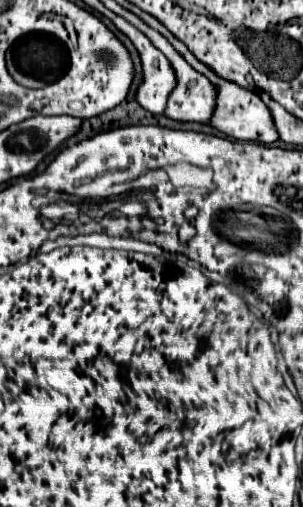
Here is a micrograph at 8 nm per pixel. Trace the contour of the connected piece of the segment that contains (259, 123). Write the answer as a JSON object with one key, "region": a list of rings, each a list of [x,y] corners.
{"region":[[[219,76],[219,80],[211,80],[217,90],[217,110],[213,112],[211,118],[211,126],[215,126],[217,130],[221,130],[223,134],[237,138],[237,140],[249,140],[249,142],[261,142],[261,144],[273,144],[279,140],[275,122],[271,118],[269,108],[263,104],[263,100],[259,100],[257,94],[253,94],[251,90],[245,90],[241,86],[237,86],[235,82],[229,82],[225,78]]]}

